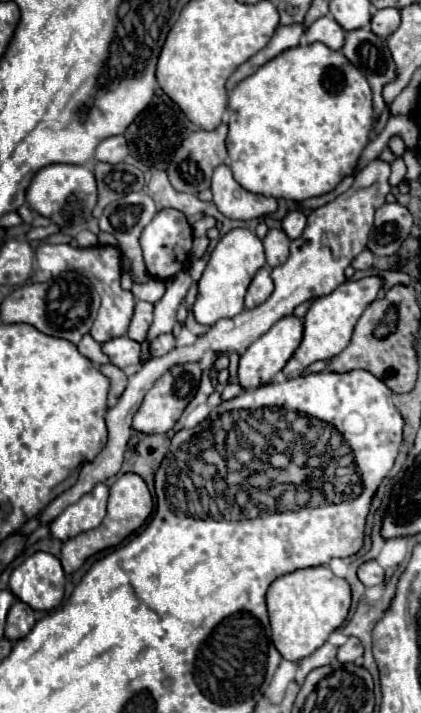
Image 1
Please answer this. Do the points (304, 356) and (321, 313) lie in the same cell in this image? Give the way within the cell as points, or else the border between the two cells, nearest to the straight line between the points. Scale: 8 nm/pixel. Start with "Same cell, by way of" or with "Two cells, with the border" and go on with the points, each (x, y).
Same cell, by way of (304, 359), (321, 349)

